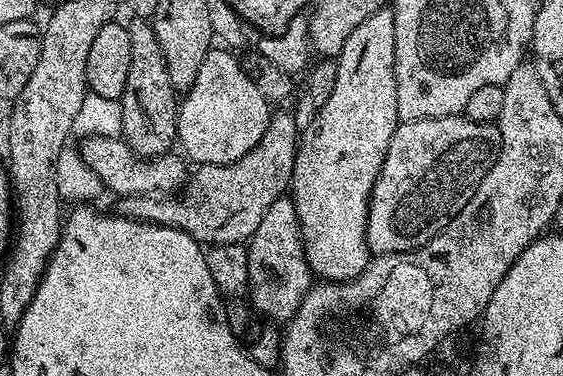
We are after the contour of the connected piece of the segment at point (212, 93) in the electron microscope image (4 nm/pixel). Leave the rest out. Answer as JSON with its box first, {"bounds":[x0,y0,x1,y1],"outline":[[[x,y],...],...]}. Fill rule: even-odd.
{"bounds":[177,47,272,166],"outline":[[[223,47],[209,50],[193,87],[178,102],[177,145],[184,149],[186,160],[195,161],[196,166],[228,165],[241,159],[257,147],[271,121],[272,106],[257,91],[257,83],[245,75],[242,60],[234,55]]]}

